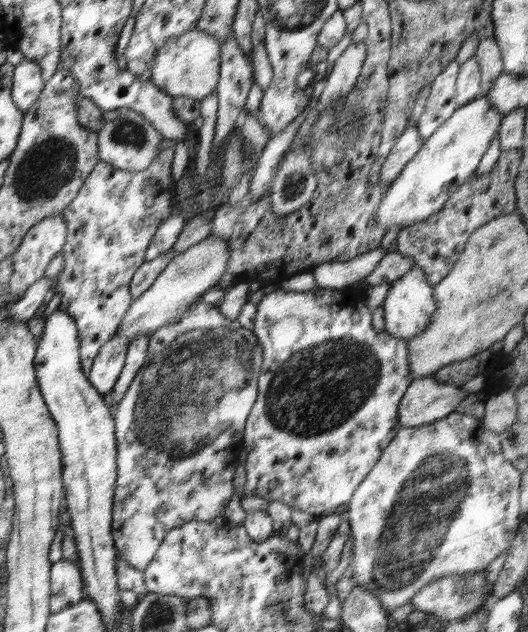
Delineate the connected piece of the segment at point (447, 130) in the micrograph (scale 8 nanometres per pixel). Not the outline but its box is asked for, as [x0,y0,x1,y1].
[373,96,503,231]

